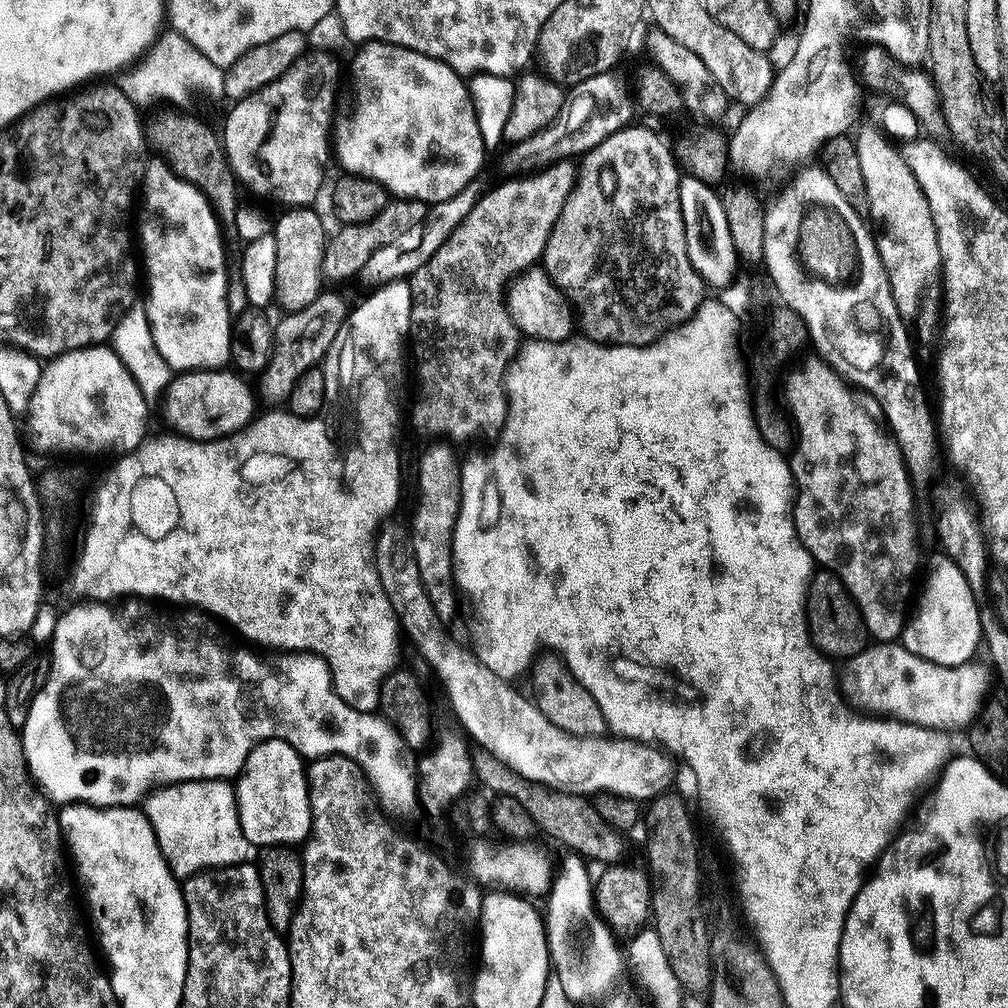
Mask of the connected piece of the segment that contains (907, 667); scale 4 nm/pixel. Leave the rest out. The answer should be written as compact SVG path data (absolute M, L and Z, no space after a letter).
M872 642L855 656L847 657L848 665L838 676L838 688L841 693L852 695L851 703L857 709L880 718L902 720L923 728L964 730L979 716L989 695L990 668L978 661L973 658L964 664L946 666L910 654L900 642Z

